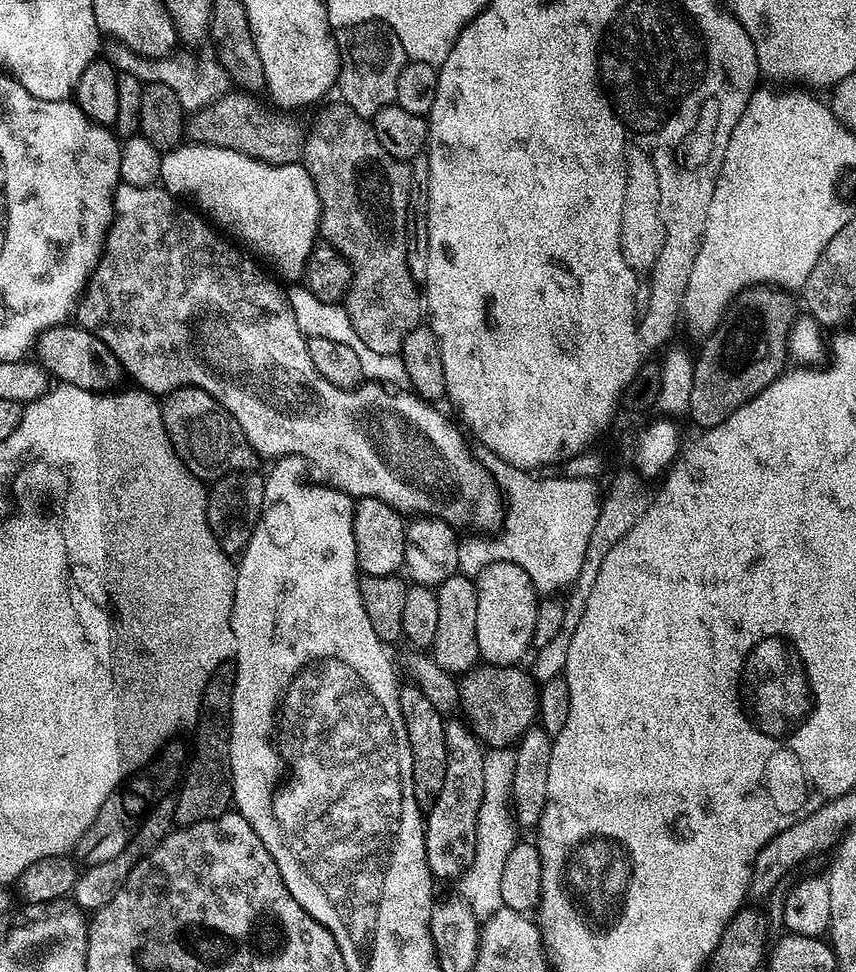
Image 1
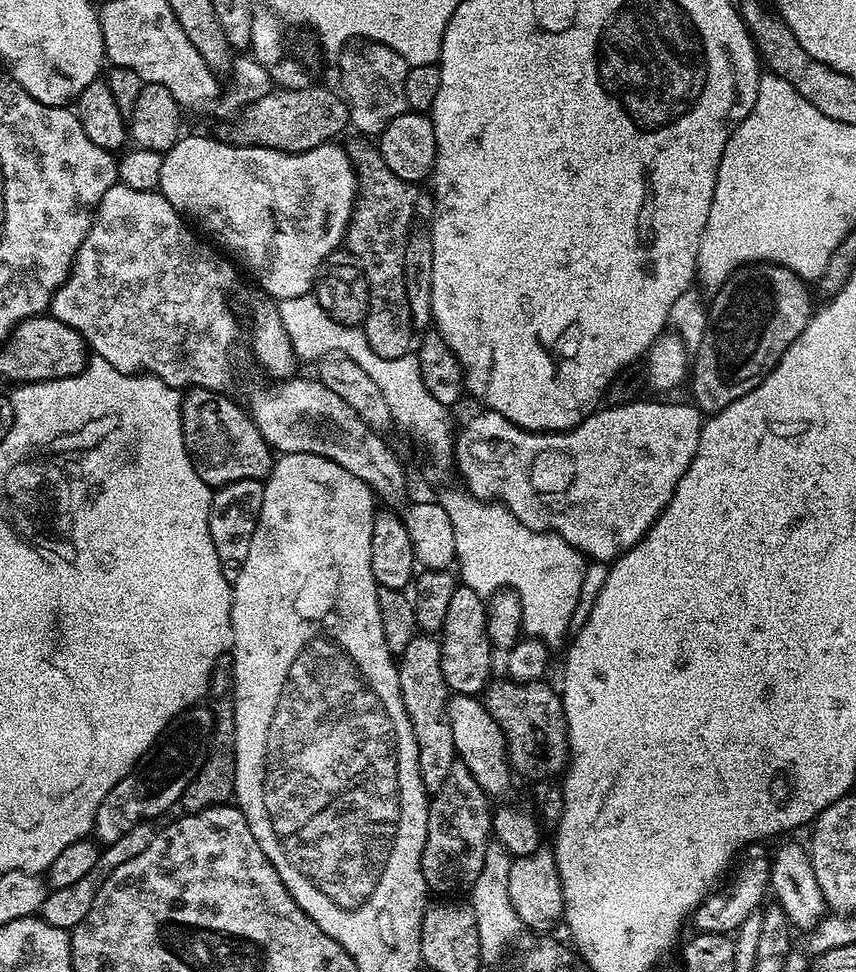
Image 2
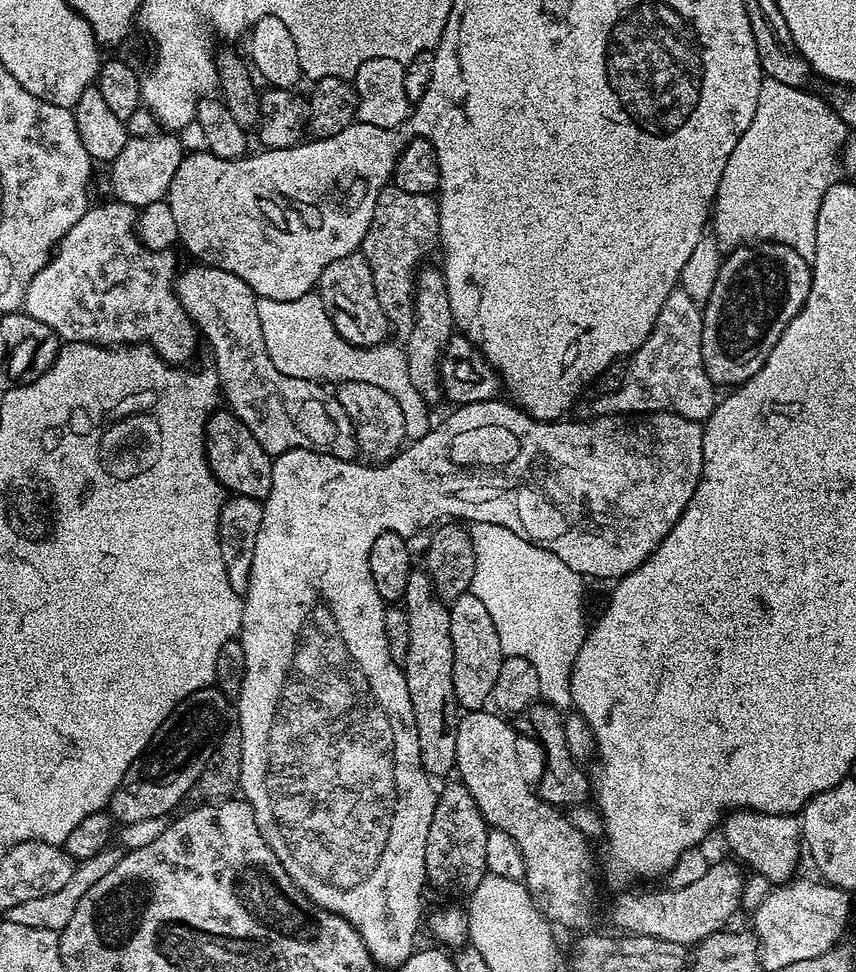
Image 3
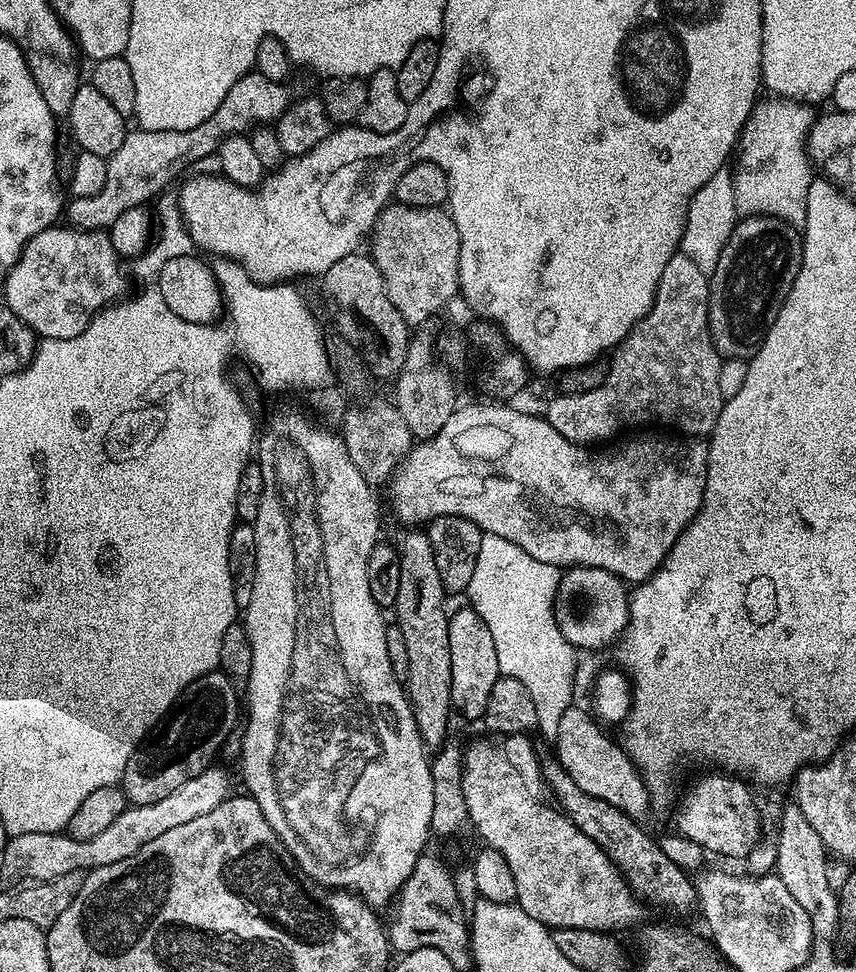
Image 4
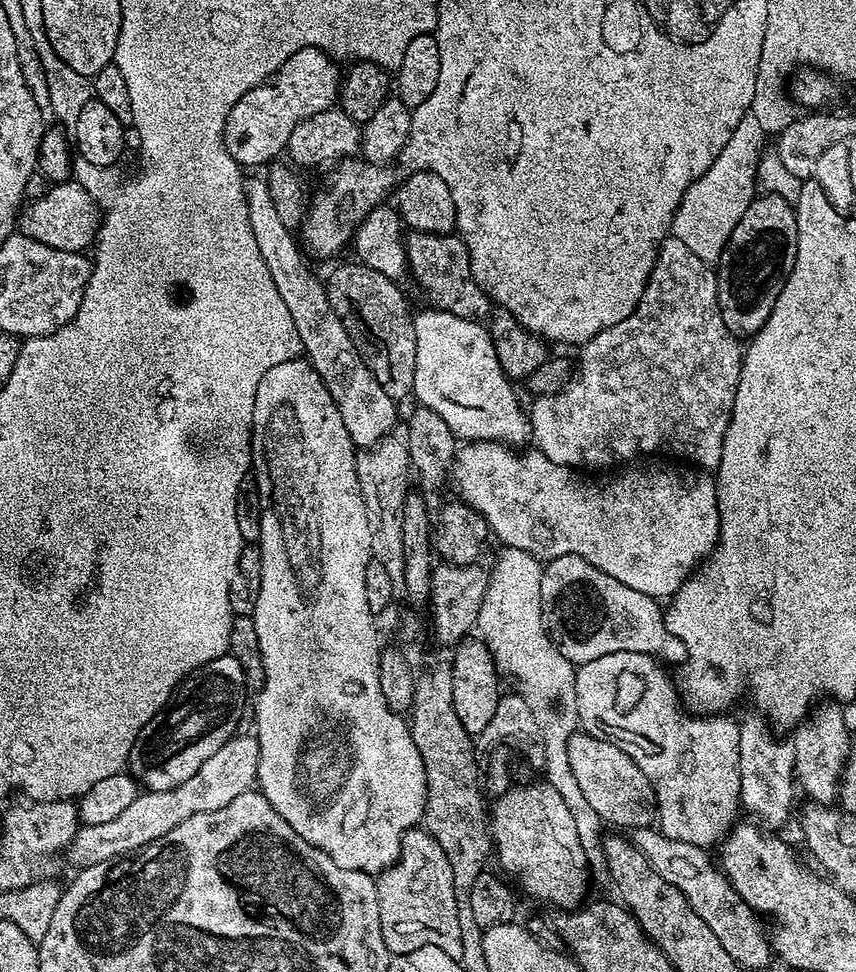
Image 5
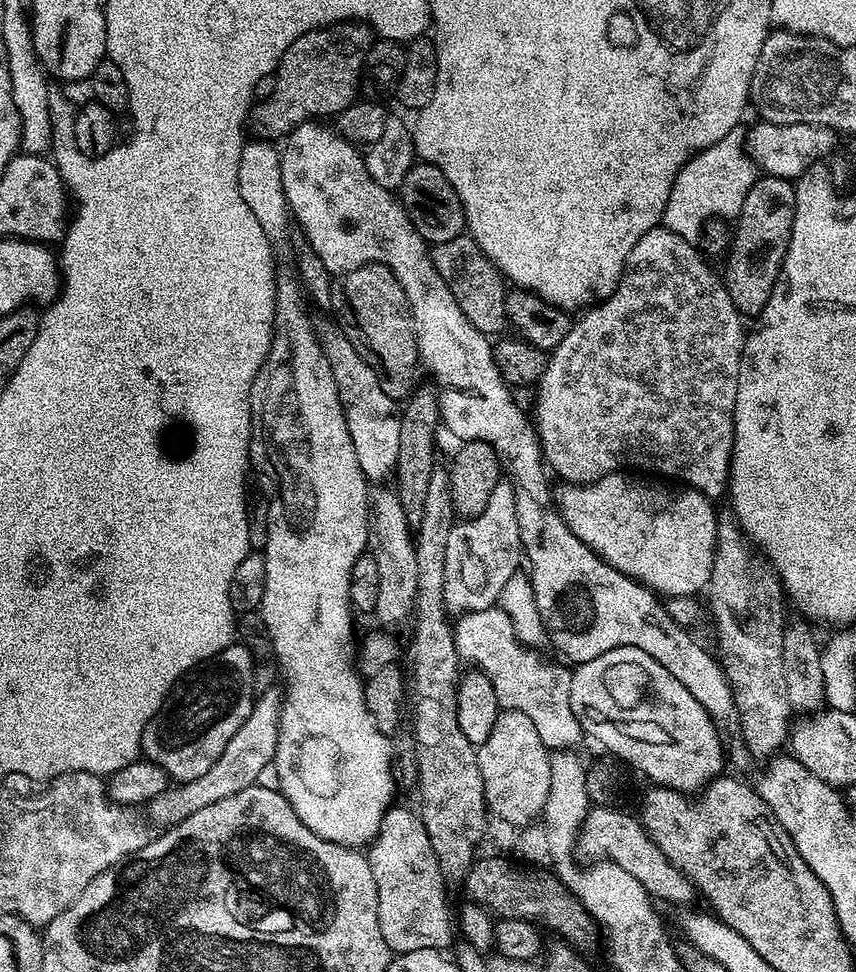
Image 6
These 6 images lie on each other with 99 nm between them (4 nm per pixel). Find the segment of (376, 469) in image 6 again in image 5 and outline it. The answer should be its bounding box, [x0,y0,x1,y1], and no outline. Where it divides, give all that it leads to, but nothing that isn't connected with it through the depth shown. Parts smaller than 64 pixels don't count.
[244,175,397,446]

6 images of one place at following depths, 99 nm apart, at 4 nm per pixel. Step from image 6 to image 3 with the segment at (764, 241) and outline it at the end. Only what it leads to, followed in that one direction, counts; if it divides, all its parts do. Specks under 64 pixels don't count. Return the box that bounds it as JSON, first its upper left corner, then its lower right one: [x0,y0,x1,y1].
[702,244,811,385]

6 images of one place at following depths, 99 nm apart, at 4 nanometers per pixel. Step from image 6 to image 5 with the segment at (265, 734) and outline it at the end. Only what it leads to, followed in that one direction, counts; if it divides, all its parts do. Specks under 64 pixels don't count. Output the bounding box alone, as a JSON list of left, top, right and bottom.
[66,734,258,869]

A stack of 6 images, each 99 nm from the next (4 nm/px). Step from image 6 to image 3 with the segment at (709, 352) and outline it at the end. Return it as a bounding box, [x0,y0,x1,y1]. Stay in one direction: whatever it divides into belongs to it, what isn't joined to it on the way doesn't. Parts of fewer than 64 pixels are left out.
[595,286,718,420]

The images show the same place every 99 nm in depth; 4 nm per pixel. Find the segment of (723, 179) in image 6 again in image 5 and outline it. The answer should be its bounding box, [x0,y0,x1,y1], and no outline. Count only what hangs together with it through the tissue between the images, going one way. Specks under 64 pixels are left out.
[671,112,766,264]

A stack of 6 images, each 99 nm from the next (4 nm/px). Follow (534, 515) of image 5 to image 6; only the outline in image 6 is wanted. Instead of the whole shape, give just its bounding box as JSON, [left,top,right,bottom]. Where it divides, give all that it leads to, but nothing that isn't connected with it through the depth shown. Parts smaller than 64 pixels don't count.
[554,471,718,597]

